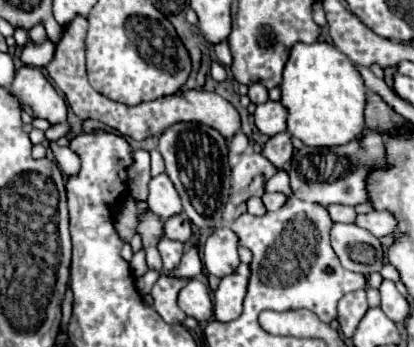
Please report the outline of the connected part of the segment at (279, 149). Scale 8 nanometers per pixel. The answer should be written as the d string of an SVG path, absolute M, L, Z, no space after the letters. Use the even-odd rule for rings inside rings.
M280 132L280 134L272 136L272 138L266 142L262 154L264 154L276 168L284 168L286 162L292 158L292 150L294 150L294 148L292 148L292 142L290 142L290 134L288 134L288 132Z

